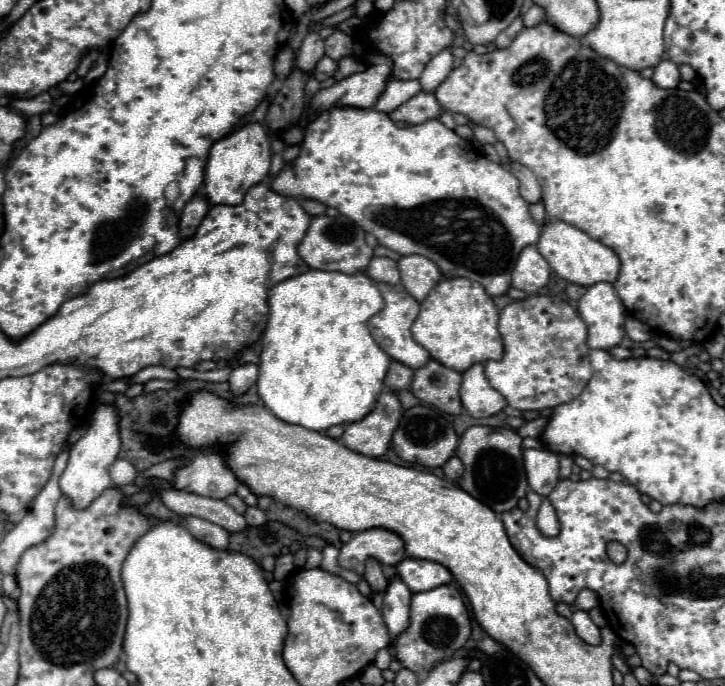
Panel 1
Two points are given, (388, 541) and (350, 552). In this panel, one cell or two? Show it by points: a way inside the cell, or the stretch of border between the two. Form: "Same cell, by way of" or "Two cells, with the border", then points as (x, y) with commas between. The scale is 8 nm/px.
Same cell, by way of (355, 544)

